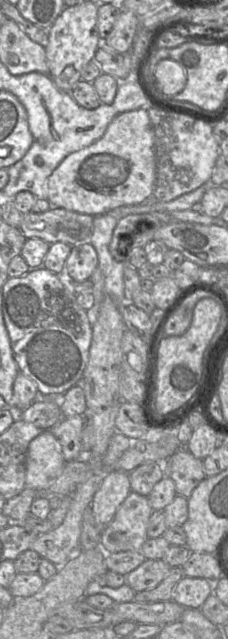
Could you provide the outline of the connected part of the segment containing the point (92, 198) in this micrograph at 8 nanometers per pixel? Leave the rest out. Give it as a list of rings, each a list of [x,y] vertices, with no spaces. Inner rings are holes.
[[[142,107],[120,113],[111,121],[99,140],[66,156],[48,178],[47,198],[52,207],[98,216],[116,207],[140,204],[151,198],[155,181],[156,155],[153,127],[147,107]]]

